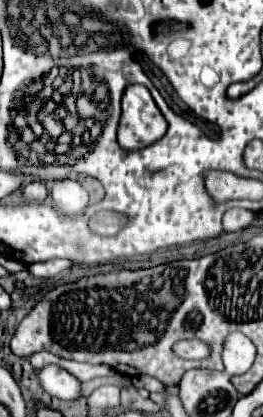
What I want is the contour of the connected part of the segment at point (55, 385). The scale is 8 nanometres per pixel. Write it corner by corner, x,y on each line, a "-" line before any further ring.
46,366
44,370
38,372
38,378
42,388
50,396
56,396
62,400
82,398
82,382
58,366

